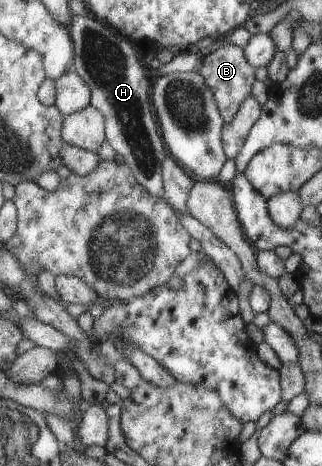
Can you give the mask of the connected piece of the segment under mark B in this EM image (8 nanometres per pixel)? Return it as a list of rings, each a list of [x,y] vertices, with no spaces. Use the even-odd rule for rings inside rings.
[[[229,44],[209,50],[208,54],[203,59],[201,66],[197,72],[204,77],[206,85],[213,90],[214,99],[216,100],[218,109],[226,122],[234,119],[237,111],[240,109],[242,102],[252,93],[252,83],[256,79],[255,67],[252,67],[245,56],[245,48]]]

